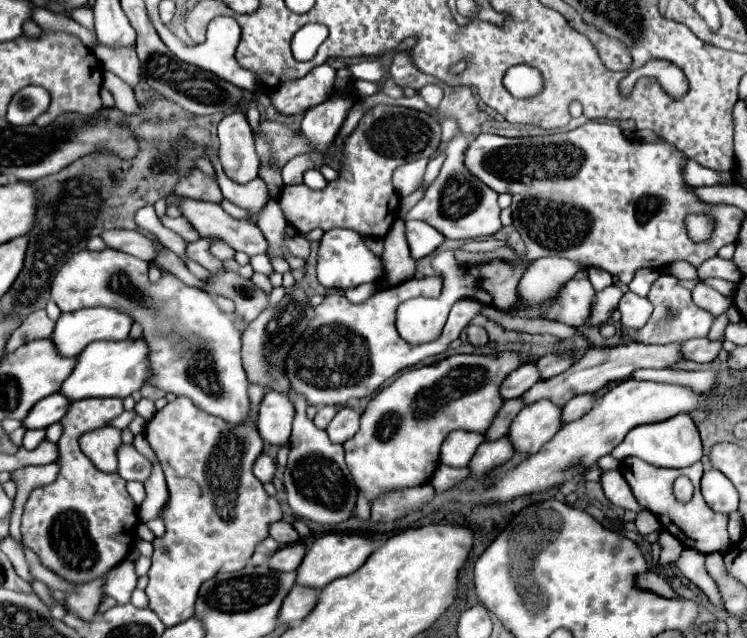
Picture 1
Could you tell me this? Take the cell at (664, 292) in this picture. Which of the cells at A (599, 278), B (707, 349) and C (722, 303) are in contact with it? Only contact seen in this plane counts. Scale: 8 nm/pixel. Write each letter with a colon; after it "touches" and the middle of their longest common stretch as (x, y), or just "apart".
A: apart
B: touches (694, 338)
C: touches (701, 306)

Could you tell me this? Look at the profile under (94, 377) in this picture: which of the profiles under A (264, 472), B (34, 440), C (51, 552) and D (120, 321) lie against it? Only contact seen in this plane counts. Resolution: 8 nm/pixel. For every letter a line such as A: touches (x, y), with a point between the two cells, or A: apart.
A: apart
B: apart
C: touches (97, 397)
D: touches (101, 340)

